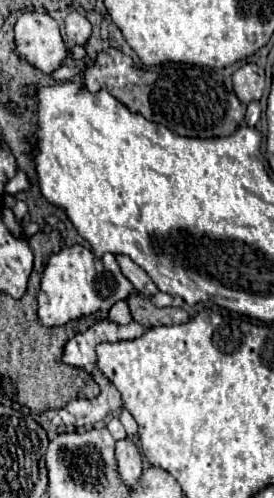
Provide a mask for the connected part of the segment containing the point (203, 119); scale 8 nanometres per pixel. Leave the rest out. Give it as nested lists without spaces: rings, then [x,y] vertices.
[[[117,48],[101,50],[95,62],[85,68],[83,88],[93,94],[107,90],[133,114],[143,114],[149,122],[163,124],[169,130],[175,130],[175,134],[187,138],[223,138],[233,134],[245,116],[245,106],[215,70],[189,64],[135,68],[133,60]]]

